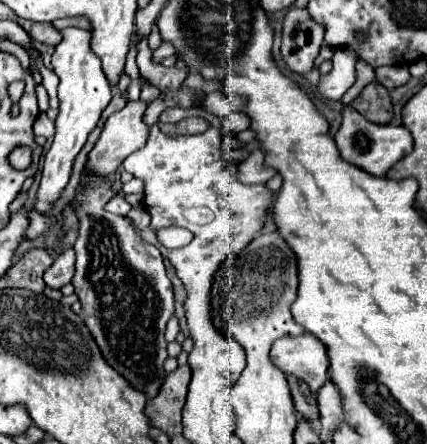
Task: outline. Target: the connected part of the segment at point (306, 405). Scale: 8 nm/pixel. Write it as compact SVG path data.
M288 375L288 383L290 383L290 391L292 391L296 411L300 413L300 417L304 417L304 421L308 421L308 423L312 423L316 427L318 419L320 419L316 397L308 389L308 385L304 381L300 381L298 377Z

